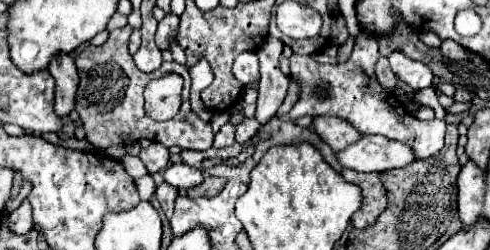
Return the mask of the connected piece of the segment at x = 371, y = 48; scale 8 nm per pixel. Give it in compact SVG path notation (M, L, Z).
M361 32L355 38L355 48L349 60L343 64L321 64L315 60L315 56L299 56L299 54L293 54L289 60L291 60L289 78L301 86L299 100L289 112L291 120L297 120L305 114L339 116L349 120L363 134L381 134L391 140L409 144L415 150L417 158L429 158L443 148L443 136L447 128L445 120L437 118L419 120L409 112L397 112L395 110L397 100L381 88L375 76L375 66L379 60L379 48L375 36Z

